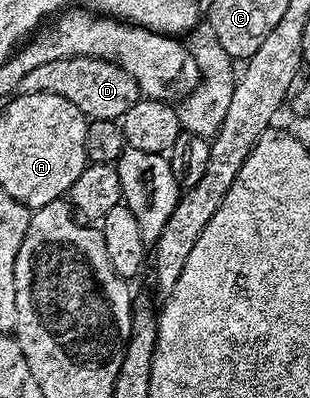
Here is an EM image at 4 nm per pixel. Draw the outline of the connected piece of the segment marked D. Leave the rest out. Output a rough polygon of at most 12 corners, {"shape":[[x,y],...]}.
{"shape":[[99,56],[43,62],[21,94],[60,94],[87,121],[118,120],[136,78]]}

